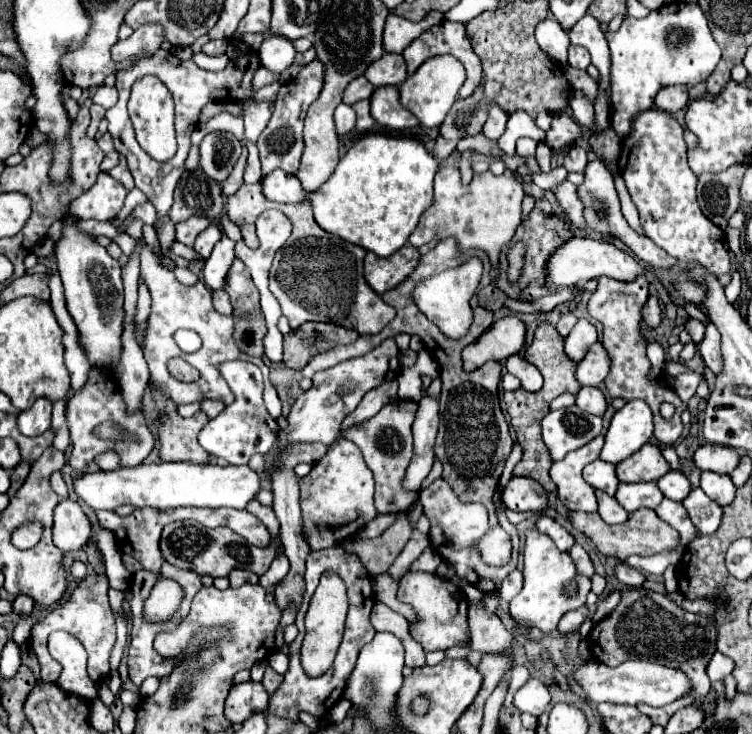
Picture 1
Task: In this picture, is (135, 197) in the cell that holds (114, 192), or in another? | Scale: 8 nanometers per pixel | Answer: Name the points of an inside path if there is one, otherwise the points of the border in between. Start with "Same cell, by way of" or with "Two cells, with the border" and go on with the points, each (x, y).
Two cells, with the border (110, 221), (112, 219), (115, 219), (115, 217), (117, 217), (117, 215), (119, 215), (120, 211), (123, 209), (124, 201), (128, 193)

